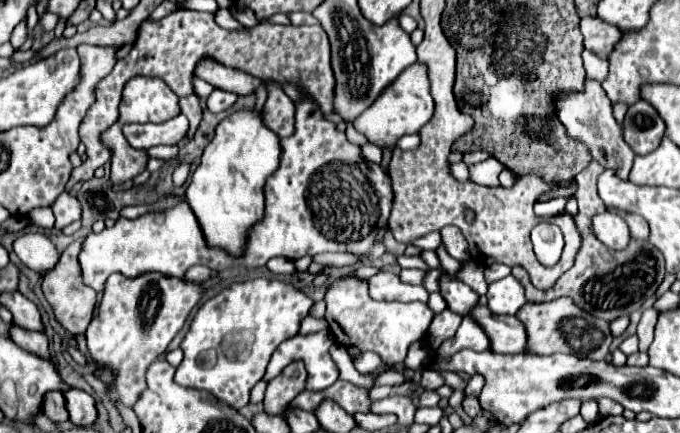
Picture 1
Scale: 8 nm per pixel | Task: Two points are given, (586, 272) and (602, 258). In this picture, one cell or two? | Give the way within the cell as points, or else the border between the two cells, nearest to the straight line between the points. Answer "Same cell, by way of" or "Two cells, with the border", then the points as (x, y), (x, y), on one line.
Same cell, by way of (595, 267)

